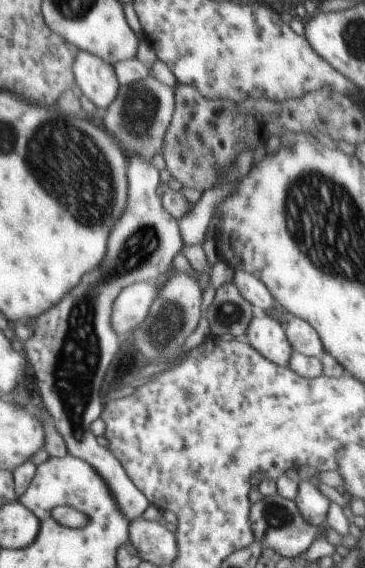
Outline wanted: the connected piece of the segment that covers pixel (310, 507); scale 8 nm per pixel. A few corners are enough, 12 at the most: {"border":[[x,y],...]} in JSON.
{"border":[[310,481],[294,499],[311,526],[325,523],[329,499]]}

